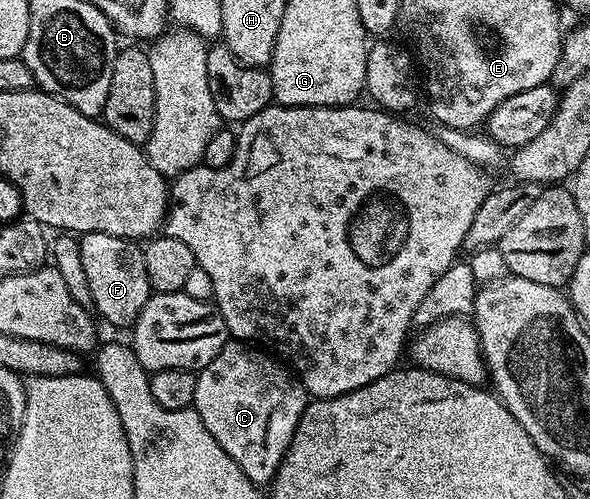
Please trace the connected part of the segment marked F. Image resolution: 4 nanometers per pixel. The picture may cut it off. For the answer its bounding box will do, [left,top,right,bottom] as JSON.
[79,232,151,327]

